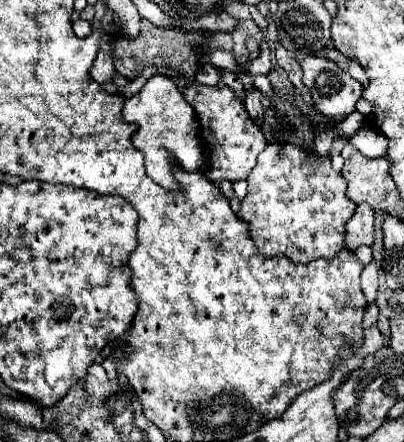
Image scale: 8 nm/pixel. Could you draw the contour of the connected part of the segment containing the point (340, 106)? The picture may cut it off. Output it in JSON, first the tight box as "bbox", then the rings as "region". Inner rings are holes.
{"bbox":[301,56,361,118],"region":[[[307,56],[301,60],[303,84],[309,86],[317,112],[327,118],[349,116],[361,98],[361,84],[341,70],[333,60]]]}

